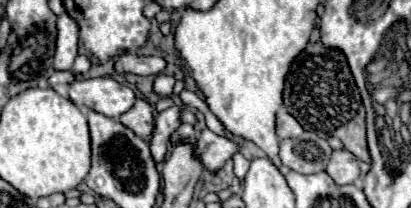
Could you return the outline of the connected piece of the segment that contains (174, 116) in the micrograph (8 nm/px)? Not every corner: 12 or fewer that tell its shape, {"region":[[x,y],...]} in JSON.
{"region":[[172,106],[156,116],[150,150],[164,160],[166,142],[182,124],[182,108]]}

